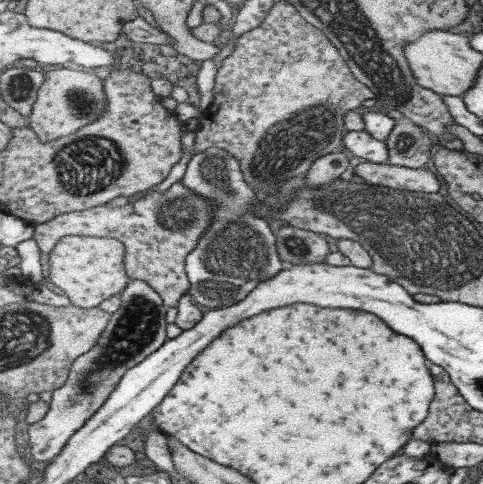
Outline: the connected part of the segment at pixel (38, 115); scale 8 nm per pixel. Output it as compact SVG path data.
M62 66L61 69L45 73L45 81L28 117L29 127L37 134L40 142L52 142L76 134L80 128L100 120L107 110L109 98L100 74L86 68Z

